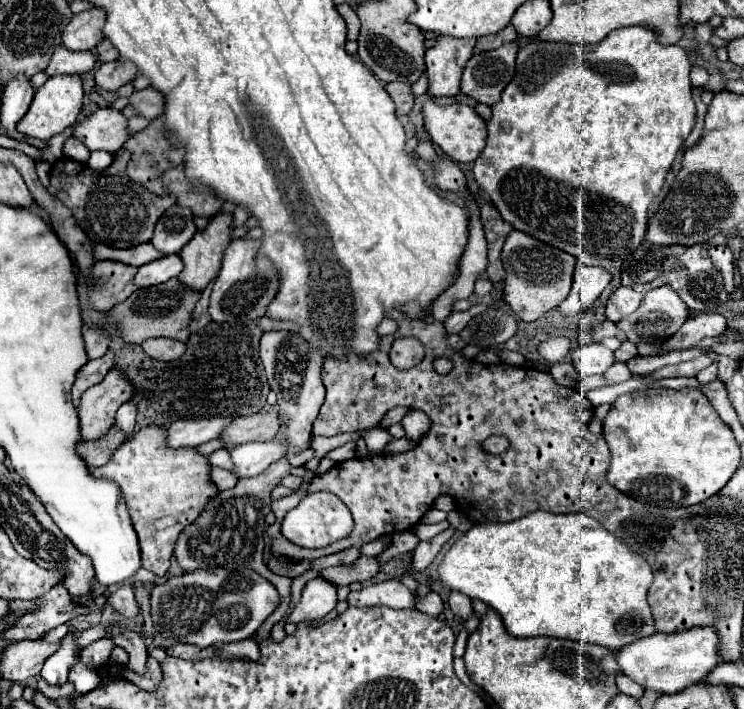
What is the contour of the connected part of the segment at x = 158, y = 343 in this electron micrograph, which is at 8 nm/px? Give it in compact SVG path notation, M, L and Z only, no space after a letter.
M148 339L140 347L150 359L158 359L158 361L178 359L186 349L186 345L176 339Z

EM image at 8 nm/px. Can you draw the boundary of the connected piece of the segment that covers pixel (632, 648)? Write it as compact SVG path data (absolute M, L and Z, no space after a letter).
M692 627L680 633L652 633L618 651L618 665L624 675L646 689L658 693L680 693L688 685L700 683L720 663L722 645L714 627Z

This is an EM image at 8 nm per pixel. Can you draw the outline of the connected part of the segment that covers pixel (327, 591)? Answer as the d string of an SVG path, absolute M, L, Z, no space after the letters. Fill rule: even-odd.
M312 579L306 583L302 597L298 605L282 619L282 625L286 623L304 623L312 619L322 619L328 613L332 613L336 607L336 587L332 583L326 583L324 579Z

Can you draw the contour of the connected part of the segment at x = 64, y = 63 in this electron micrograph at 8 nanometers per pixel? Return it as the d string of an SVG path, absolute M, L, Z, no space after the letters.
M58 47L46 67L46 75L80 75L94 67L96 57L90 51L68 51L64 47Z

